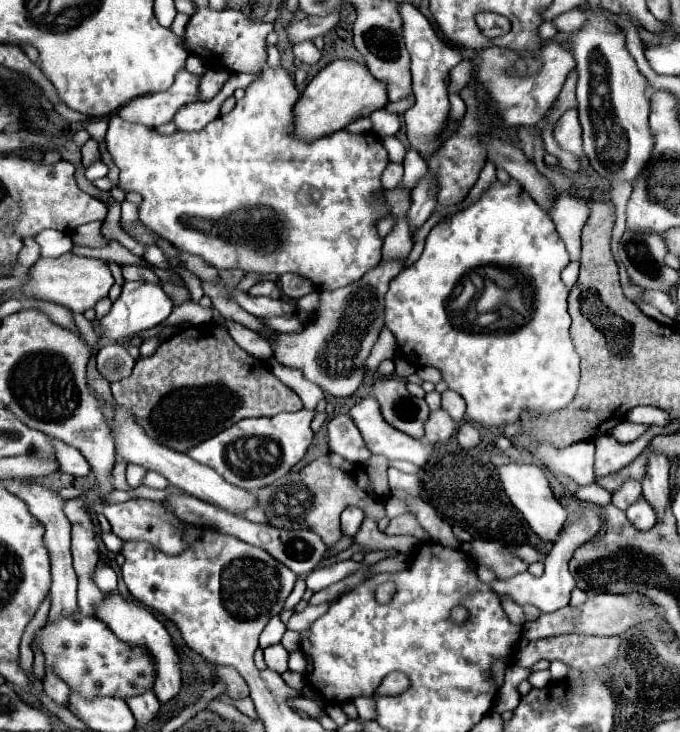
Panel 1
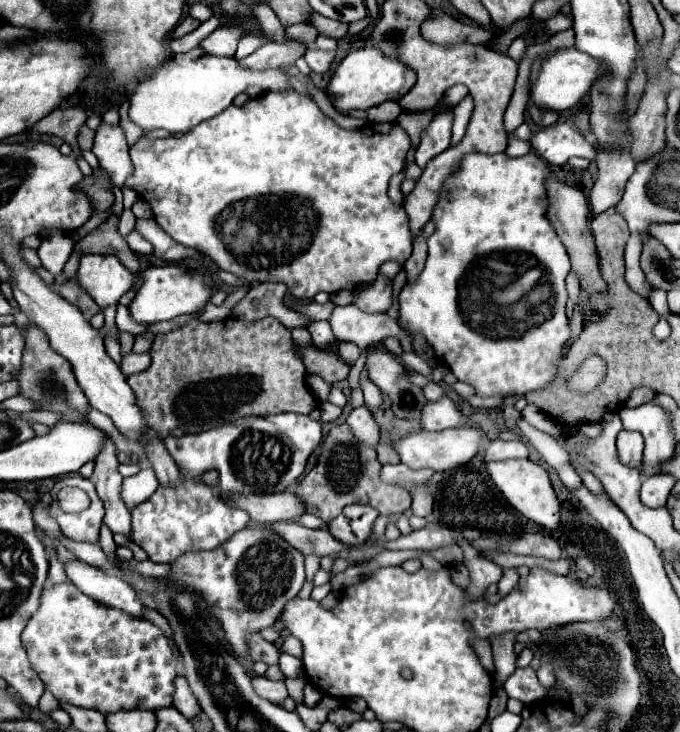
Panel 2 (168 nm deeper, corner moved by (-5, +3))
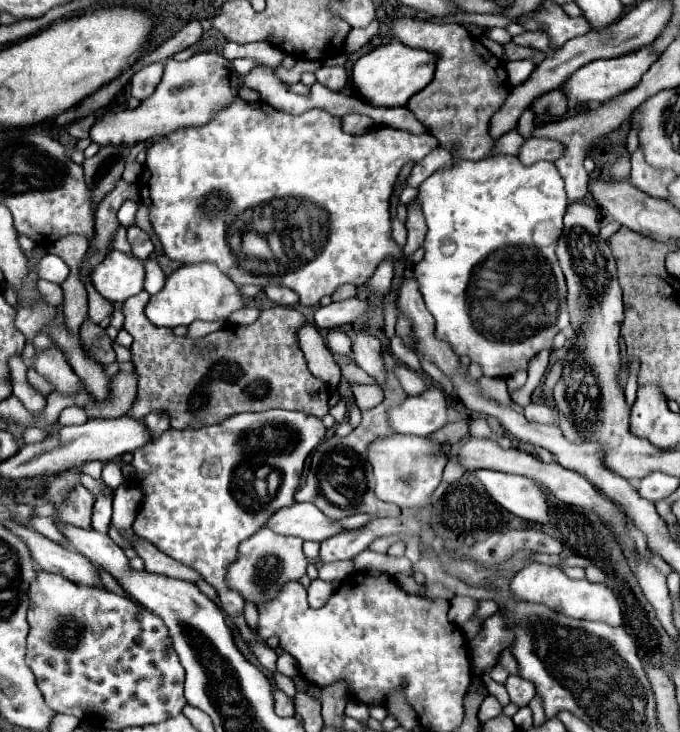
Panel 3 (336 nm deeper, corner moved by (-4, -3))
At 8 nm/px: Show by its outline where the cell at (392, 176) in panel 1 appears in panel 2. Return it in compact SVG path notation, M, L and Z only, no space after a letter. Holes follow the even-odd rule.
M404 172L396 174L396 176L390 180L388 196L390 196L390 200L392 200L394 204L402 204L402 202L404 202L404 196L402 196L402 192L400 192L400 184L402 184L402 180L404 180Z

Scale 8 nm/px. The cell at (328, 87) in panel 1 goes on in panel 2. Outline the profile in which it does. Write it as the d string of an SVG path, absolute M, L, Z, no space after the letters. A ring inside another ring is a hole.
M360 48L350 52L340 66L336 68L334 78L330 80L328 86L328 96L330 102L334 104L336 110L348 112L348 110L366 110L372 106L378 106L386 100L398 102L408 90L416 84L416 72L400 60L390 60L386 58L378 48Z

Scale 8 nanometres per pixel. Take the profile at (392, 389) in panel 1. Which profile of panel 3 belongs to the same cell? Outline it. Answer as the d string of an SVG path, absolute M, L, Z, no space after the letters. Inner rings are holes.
M357 332L353 336L353 358L355 364L363 368L369 376L373 376L381 388L385 386L387 370L383 366L383 348L375 336L367 332Z

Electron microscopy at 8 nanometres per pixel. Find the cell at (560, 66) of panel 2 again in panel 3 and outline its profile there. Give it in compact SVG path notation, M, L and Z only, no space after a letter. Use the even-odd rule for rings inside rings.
M645 46L633 54L625 54L625 56L609 58L609 60L595 60L595 62L589 62L587 66L581 66L579 70L575 70L575 74L571 74L569 80L565 80L561 90L567 96L567 100L571 100L571 102L577 102L577 104L599 102L601 104L601 102L613 100L621 92L635 86L655 60L657 60L657 56L651 54L651 46Z

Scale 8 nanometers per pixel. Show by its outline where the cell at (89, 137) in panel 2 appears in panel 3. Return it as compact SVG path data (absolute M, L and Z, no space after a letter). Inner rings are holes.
M89 114L89 116L85 116L85 118L81 118L81 120L73 122L73 124L69 124L69 126L67 126L67 132L69 132L73 138L83 140L83 138L89 138L89 130L91 130L93 124L95 124L95 116Z

